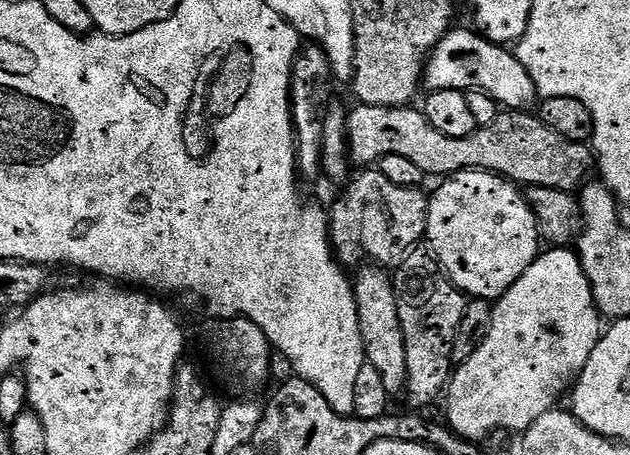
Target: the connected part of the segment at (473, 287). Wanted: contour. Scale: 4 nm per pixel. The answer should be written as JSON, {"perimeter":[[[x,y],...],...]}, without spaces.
{"perimeter":[[[462,170],[443,182],[430,198],[425,236],[428,249],[457,290],[470,298],[497,300],[538,259],[536,216],[530,211],[525,193],[500,174]]]}

